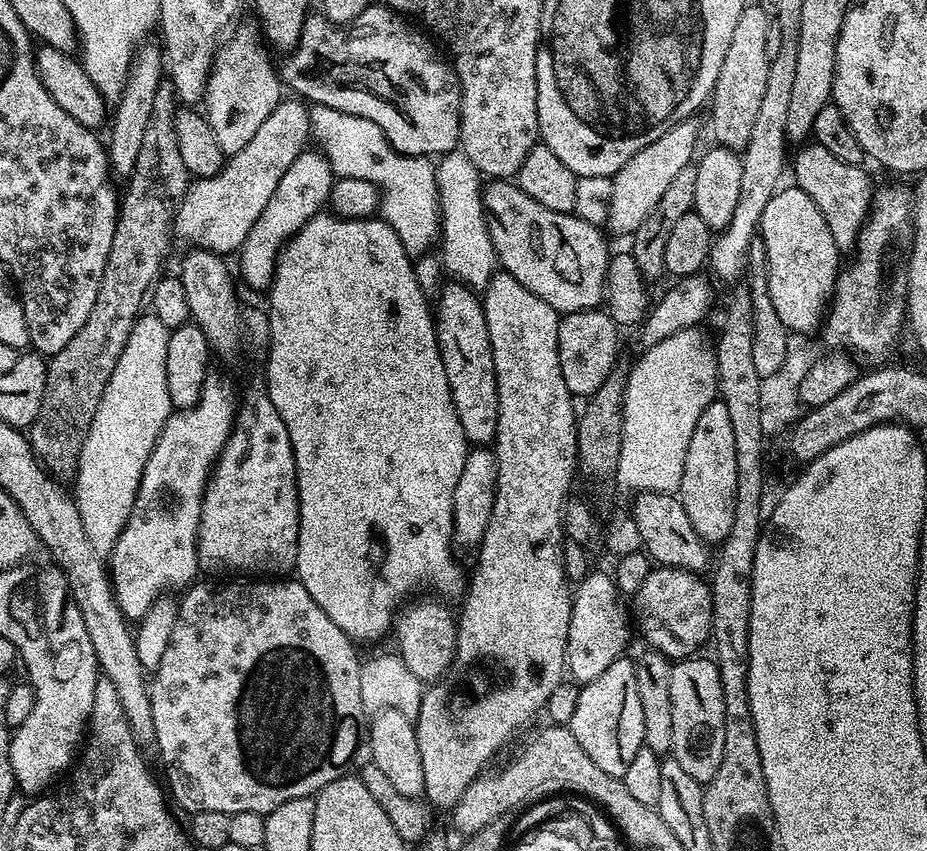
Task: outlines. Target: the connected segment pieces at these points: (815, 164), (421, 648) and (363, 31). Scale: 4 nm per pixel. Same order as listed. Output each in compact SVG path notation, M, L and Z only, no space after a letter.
M808 142L799 149L800 152L791 157L790 176L793 176L795 187L800 188L822 210L822 218L826 218L826 226L830 226L830 234L834 234L836 245L841 250L855 249L856 240L868 220L868 212L872 208L874 183L863 171L861 165L842 162L826 150L826 146Z
M439 599L436 600L420 600L417 604L410 605L408 609L405 607L394 620L394 636L396 632L396 644L400 647L397 648L398 654L406 662L410 674L414 674L421 682L435 682L439 680L452 665L452 659L456 657L457 617L454 615L453 609L451 612L446 605L439 604L439 602L444 602L441 602Z
M382 2L369 3L355 24L347 26L331 24L323 14L309 15L298 46L283 57L284 65L279 65L281 81L287 87L289 84L296 91L293 93L305 101L374 122L374 126L384 131L393 150L403 156L436 158L457 151L460 142L460 81L449 61L443 55L436 56L437 45L415 23L408 23L412 22Z

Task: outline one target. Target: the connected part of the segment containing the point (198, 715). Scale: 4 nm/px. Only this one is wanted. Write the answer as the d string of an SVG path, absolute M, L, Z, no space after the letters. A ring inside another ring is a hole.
M208 578L205 584L196 582L191 585L183 593L184 597L179 597L177 610L177 621L174 622L173 633L170 634L169 646L166 648L165 654L162 656L161 662L158 663L154 675L150 680L148 689L148 697L150 698L150 714L154 722L154 748L160 751L160 760L164 763L164 776L167 791L170 793L171 799L181 804L188 814L197 812L198 810L222 810L229 814L234 812L258 812L267 814L273 812L278 806L282 806L282 802L290 802L298 798L312 798L317 792L322 791L330 782L334 782L339 776L345 775L348 763L352 760L352 755L356 752L356 747L361 747L362 732L360 736L360 719L366 715L366 709L362 702L362 678L360 677L361 657L356 657L357 645L342 630L338 630L338 626L334 626L334 622L330 622L330 618L326 615L326 610L322 610L322 606L318 606L318 602L314 602L314 598L310 598L310 594L306 590L306 586L302 586L300 581L295 578L224 578L232 580L224 580L221 584L215 584L215 579Z

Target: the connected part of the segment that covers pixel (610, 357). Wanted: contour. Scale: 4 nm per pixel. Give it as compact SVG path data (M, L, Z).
M604 310L572 312L568 315L561 315L558 326L558 362L562 366L562 378L566 378L566 386L572 392L573 397L587 398L594 395L598 386L602 386L602 382L606 382L606 378L617 367L616 355L620 352L620 332L621 329Z

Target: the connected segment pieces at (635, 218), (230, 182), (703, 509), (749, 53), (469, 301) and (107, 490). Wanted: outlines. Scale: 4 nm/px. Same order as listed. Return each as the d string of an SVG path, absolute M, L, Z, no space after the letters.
M689 118L666 130L662 138L638 150L638 154L634 154L634 158L630 158L630 162L626 162L626 166L622 166L622 170L611 177L612 197L609 200L606 221L609 233L612 231L616 236L631 237L657 205L662 194L669 189L670 182L677 178L681 170L693 163L697 155L696 139L700 136L700 128L694 121L695 119Z
M298 98L283 99L262 122L261 128L254 134L253 138L242 150L233 153L226 161L220 174L210 178L195 179L183 199L177 205L176 214L173 216L173 233L176 238L184 240L186 245L214 252L221 256L228 255L228 252L239 251L248 237L250 227L254 226L259 214L265 209L267 202L273 197L274 189L286 169L294 162L294 159L301 152L305 151L307 143L311 139L311 128L309 126L309 107Z
M716 398L705 410L694 427L678 498L700 539L709 546L719 545L730 534L734 522L734 502L738 490L738 458L734 458L734 429L726 406Z
M756 2L749 3L742 10L742 18L738 18L738 26L734 26L734 38L730 38L722 70L710 97L712 136L719 147L742 150L750 142L750 130L754 130L754 118L758 115L766 91L766 74L770 74L766 38L773 26L769 9L767 12L759 8Z
M448 282L440 292L440 301L434 304L434 320L436 325L436 341L440 343L442 366L446 370L446 378L450 386L452 401L458 414L458 422L462 422L464 437L469 445L488 446L495 441L498 430L498 382L494 370L494 358L490 350L490 334L484 317L484 306L481 297L467 284Z
M151 314L136 319L134 330L130 330L130 338L126 338L118 366L114 366L114 374L110 374L106 382L102 402L98 402L98 410L94 410L90 430L82 442L74 477L74 499L78 514L82 514L82 530L86 530L90 546L101 554L111 553L118 542L130 518L146 462L160 431L174 411L170 390L166 390L169 331Z

